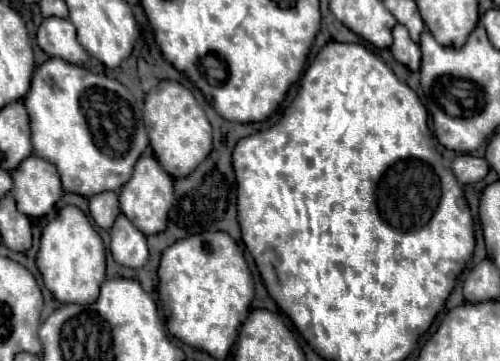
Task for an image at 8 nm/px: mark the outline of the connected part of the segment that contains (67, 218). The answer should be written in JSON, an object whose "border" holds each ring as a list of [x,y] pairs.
{"border":[[[67,205],[57,213],[53,221],[47,223],[41,235],[37,267],[43,275],[45,287],[57,301],[79,305],[95,303],[99,297],[99,287],[105,281],[105,245],[79,207]]]}

